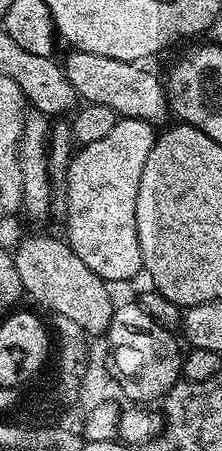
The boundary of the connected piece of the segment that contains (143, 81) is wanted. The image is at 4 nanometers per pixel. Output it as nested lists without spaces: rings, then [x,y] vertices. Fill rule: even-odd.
[[[75,50],[69,53],[69,56],[62,60],[62,67],[81,101],[110,106],[110,110],[114,110],[117,117],[138,118],[150,122],[153,126],[163,125],[163,120],[169,119],[168,93],[161,77],[159,80],[154,73],[147,72],[144,66],[131,60],[102,58],[102,54]]]

